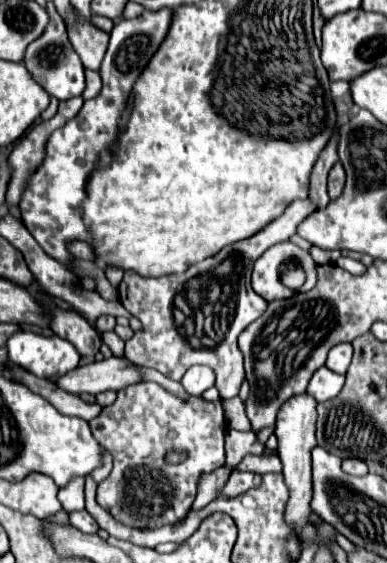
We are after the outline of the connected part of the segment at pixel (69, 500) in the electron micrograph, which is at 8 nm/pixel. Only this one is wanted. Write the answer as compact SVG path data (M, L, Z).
M73 480L73 484L67 484L65 488L59 490L59 502L65 512L77 512L83 510L83 484L85 480Z

